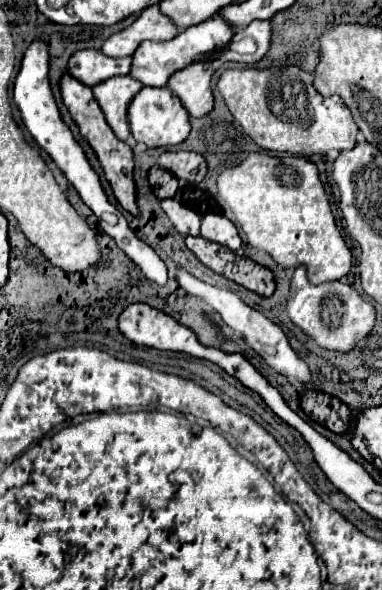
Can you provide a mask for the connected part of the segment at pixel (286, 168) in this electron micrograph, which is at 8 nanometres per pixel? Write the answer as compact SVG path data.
M250 152L238 166L218 176L218 192L232 208L248 242L268 252L280 266L304 264L314 284L340 280L350 272L352 254L336 228L328 196L318 178L318 168L302 156L274 158Z

